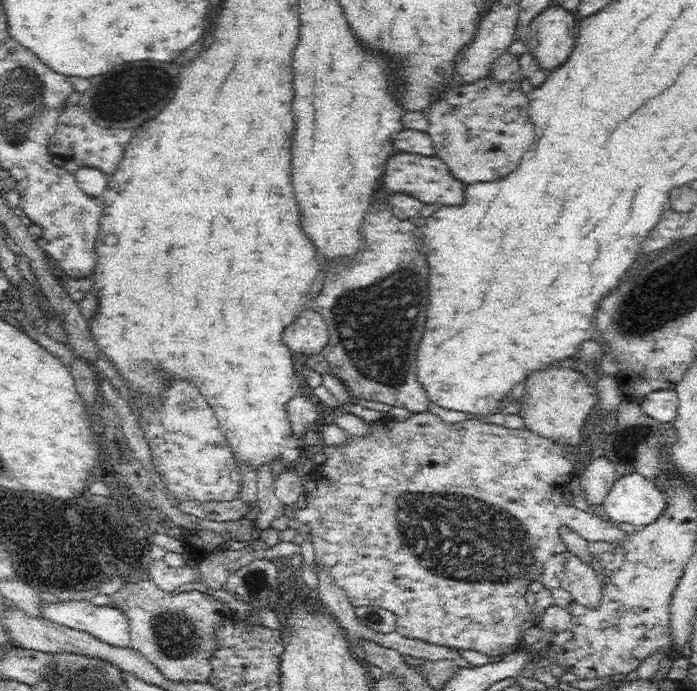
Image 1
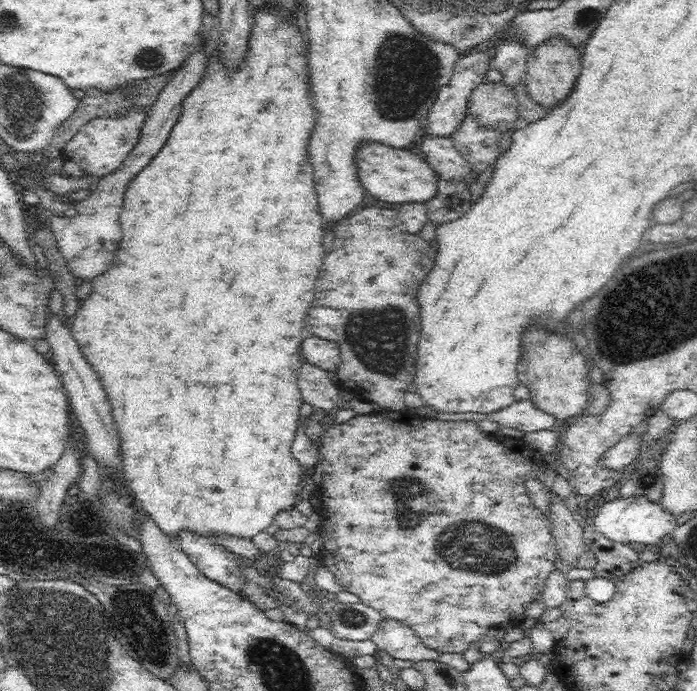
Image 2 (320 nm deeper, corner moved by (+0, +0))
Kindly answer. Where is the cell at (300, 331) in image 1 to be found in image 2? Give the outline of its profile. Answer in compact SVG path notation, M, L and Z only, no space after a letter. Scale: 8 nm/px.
M308 334L310 336L300 344L304 362L316 365L326 372L335 372L340 364L338 343L322 338L319 334Z

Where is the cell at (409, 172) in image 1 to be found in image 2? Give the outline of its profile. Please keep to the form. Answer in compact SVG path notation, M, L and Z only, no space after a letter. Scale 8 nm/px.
M368 144L358 153L359 176L368 194L378 200L400 204L405 202L427 203L438 196L438 176L429 162L406 149L397 149L383 144Z

